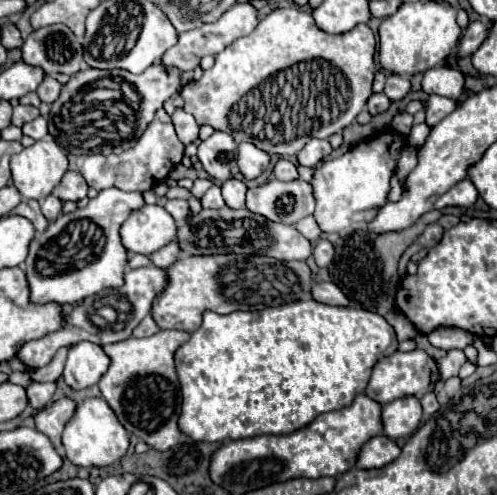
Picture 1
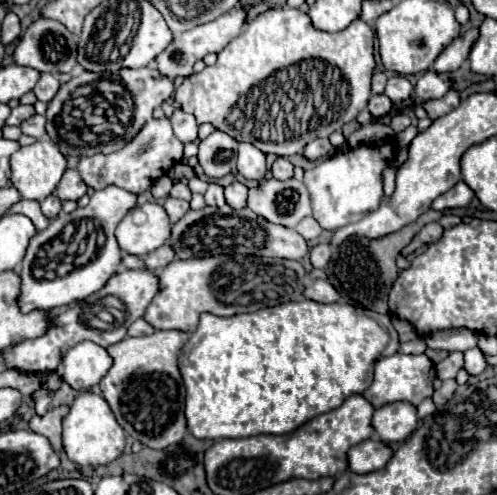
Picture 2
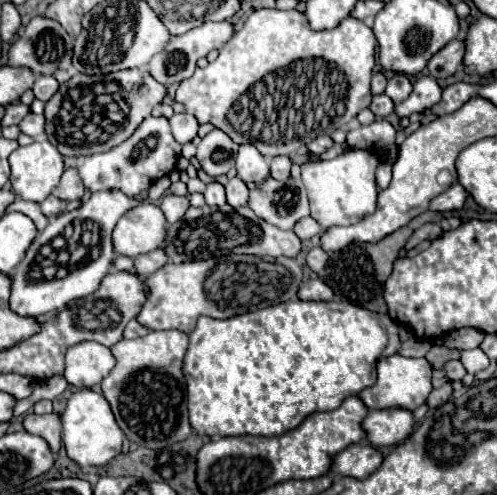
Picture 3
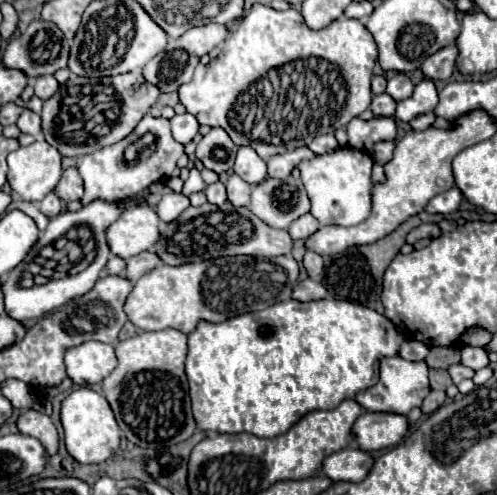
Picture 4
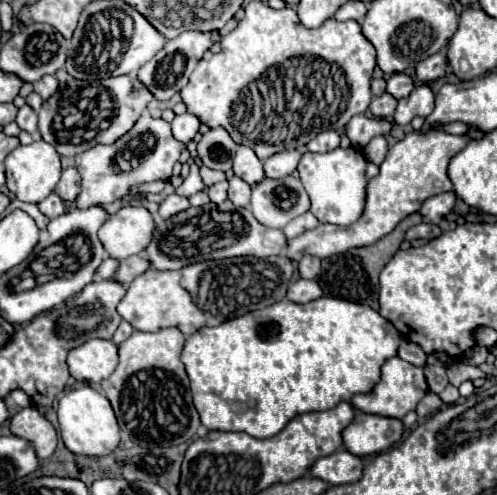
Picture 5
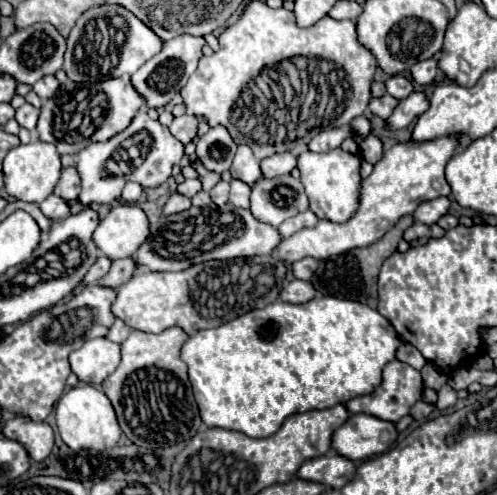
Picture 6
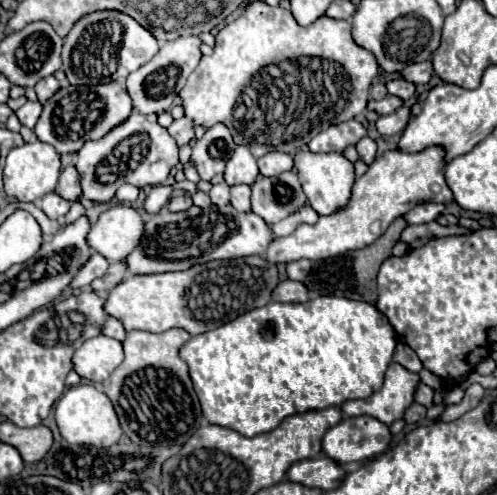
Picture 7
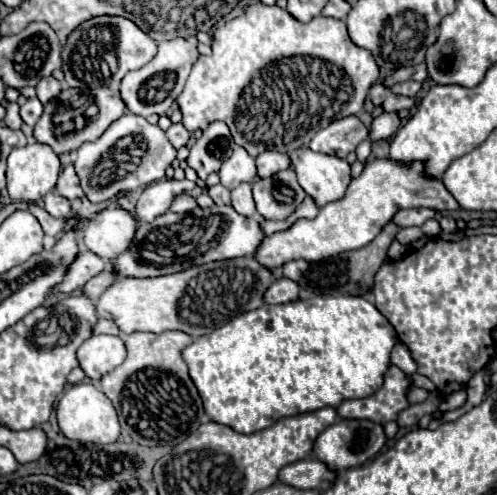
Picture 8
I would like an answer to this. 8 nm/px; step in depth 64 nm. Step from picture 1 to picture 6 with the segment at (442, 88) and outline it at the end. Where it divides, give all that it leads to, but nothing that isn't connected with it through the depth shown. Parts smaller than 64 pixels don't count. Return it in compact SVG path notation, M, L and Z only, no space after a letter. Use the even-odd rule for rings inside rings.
M412 92L408 98L400 100L400 104L396 106L396 110L392 112L392 116L386 120L388 130L400 130L406 128L408 124L412 124L424 110L428 108L428 100L422 92Z

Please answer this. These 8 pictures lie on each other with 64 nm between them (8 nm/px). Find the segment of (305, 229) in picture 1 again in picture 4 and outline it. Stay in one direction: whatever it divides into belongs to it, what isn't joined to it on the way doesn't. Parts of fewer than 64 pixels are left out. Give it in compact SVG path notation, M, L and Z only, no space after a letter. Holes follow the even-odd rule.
M304 214L300 218L296 218L290 228L288 228L288 234L294 238L294 240L304 240L308 238L312 232L316 232L320 228L318 220L312 216L312 214Z

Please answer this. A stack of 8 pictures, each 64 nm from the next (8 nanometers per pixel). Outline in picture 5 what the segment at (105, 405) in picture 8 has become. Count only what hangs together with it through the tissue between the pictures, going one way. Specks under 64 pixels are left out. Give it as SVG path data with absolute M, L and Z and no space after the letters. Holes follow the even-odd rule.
M82 384L80 388L74 388L60 398L58 424L60 424L60 436L66 448L74 454L104 456L104 454L110 454L120 442L120 426L116 422L116 416L108 398L96 392L94 388L90 388L88 384Z

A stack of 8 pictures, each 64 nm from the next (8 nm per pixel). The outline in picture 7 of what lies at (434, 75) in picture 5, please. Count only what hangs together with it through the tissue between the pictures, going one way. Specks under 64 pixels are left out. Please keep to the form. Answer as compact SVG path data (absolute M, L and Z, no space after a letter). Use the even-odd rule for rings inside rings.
M426 60L420 64L410 64L408 68L404 68L400 72L400 76L408 82L414 82L414 84L428 84L428 80L432 78L432 62Z

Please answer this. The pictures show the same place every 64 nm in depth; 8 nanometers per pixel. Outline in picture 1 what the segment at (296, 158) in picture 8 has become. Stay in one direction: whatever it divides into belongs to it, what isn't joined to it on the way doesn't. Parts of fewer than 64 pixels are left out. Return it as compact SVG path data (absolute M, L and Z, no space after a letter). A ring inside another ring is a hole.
M382 132L372 140L364 140L346 154L320 162L310 180L316 210L314 218L324 232L348 234L356 222L370 222L378 210L386 204L386 194L390 192L390 176L396 168L396 160L404 146L404 138L392 132Z

